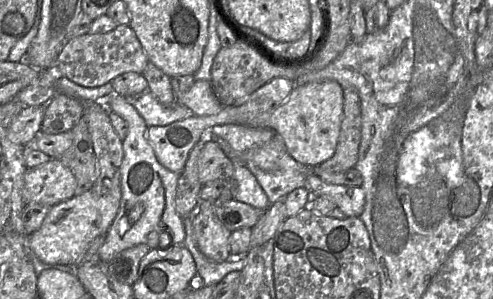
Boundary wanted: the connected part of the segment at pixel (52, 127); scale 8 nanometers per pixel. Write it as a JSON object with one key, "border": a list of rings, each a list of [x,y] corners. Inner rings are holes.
{"border":[[[57,93],[45,106],[40,132],[59,134],[71,131],[83,116],[83,103],[63,93]]]}

